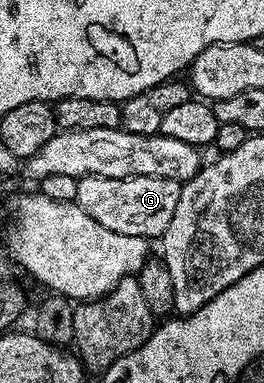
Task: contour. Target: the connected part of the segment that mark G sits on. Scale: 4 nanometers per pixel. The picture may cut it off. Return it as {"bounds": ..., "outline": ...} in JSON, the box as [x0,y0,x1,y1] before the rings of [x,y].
{"bounds":[76,176,181,238],"outline":[[[82,176],[78,179],[76,203],[94,218],[94,222],[102,222],[106,230],[114,230],[118,234],[134,234],[149,238],[163,237],[166,226],[170,226],[170,218],[174,218],[174,209],[178,206],[178,194],[181,181],[166,178],[150,178],[149,176],[131,176],[130,178],[102,178],[101,176]]]}

